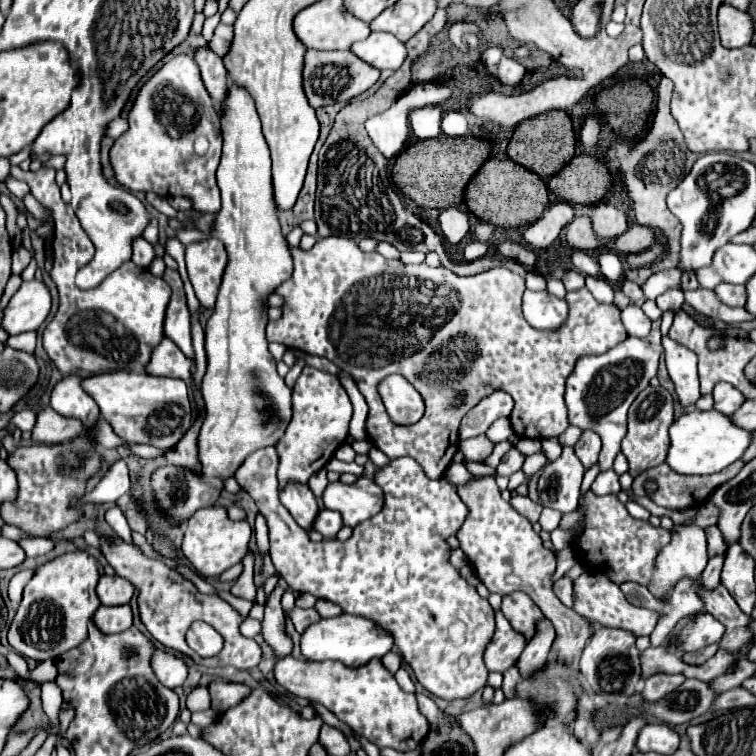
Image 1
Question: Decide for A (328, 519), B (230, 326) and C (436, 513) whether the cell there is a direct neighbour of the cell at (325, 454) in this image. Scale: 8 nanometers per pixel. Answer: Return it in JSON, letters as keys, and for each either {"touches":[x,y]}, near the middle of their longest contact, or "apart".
{"A":"apart","B":{"touches":[289,420]},"C":{"touches":[277,466]}}

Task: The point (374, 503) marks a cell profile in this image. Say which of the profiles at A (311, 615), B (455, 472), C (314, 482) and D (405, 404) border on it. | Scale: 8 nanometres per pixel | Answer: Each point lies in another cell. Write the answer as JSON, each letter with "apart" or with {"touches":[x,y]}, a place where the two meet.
{"A":"apart","B":"apart","C":{"touches":[323,489]},"D":"apart"}

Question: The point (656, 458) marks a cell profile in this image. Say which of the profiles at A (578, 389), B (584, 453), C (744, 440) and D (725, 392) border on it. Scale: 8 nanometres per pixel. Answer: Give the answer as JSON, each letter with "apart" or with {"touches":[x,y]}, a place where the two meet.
{"A":{"touches":[626,417]},"B":"apart","C":{"touches":[669,441]},"D":"apart"}

